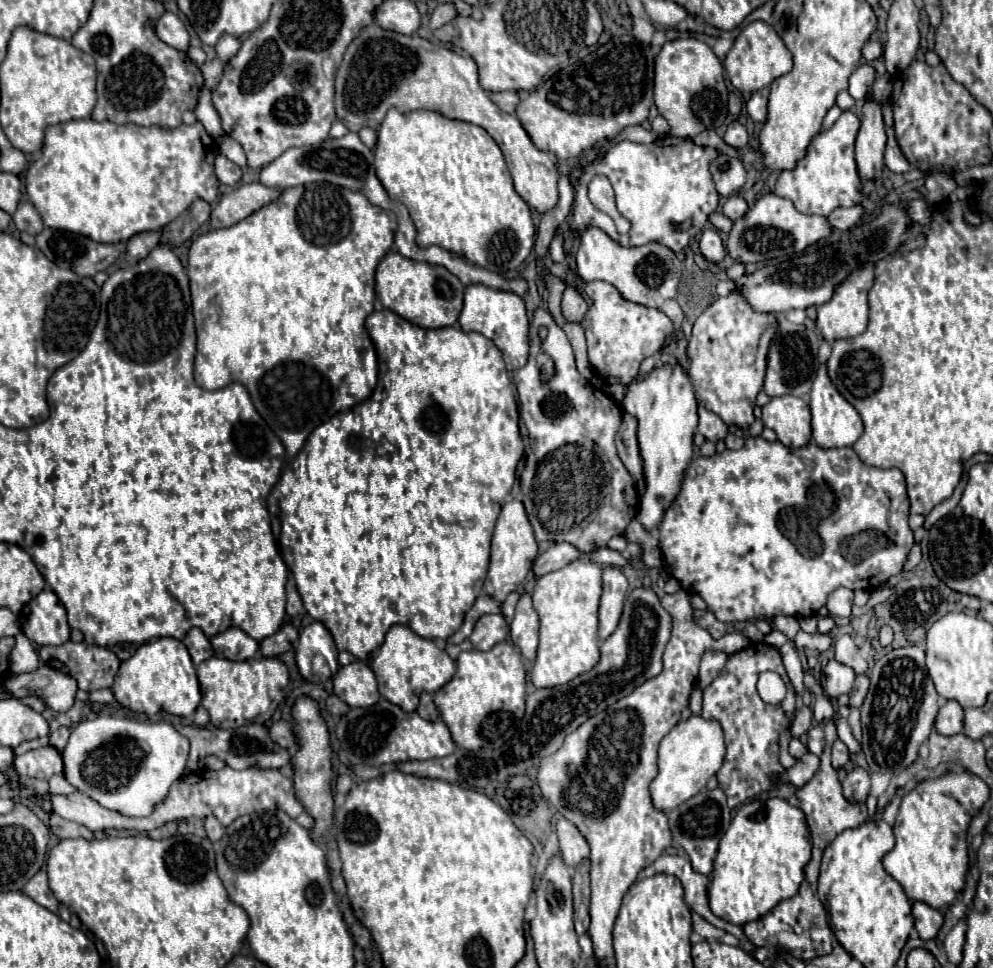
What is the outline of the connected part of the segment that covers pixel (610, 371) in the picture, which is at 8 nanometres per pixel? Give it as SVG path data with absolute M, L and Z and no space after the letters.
M606 281L586 283L584 293L592 301L580 323L588 341L588 359L604 381L626 385L638 375L640 363L662 347L664 339L674 331L674 325L662 311L640 307L622 299L620 293Z

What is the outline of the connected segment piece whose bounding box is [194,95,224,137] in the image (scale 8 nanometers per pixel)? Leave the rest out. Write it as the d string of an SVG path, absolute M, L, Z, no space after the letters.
M200 95L194 113L196 113L198 121L206 127L206 131L208 131L212 137L220 137L220 135L224 133L222 127L220 127L218 111L214 109L214 105L212 105L212 97L210 97L210 95Z

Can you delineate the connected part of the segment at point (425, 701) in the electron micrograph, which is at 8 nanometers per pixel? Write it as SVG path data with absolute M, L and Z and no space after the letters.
M422 693L422 695L420 695L418 715L420 715L422 719L428 719L428 721L432 721L432 719L440 719L438 707L436 707L436 703L434 703L434 697L432 697L430 693Z

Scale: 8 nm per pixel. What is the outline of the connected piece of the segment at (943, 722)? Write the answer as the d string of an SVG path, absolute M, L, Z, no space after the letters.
M946 701L936 715L934 727L940 735L962 733L962 729L964 729L964 709L956 701Z

